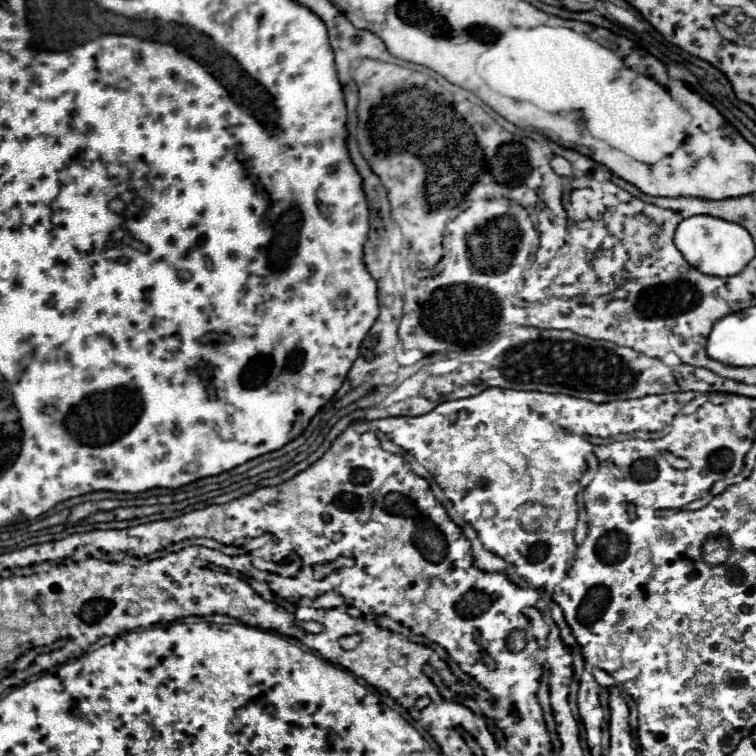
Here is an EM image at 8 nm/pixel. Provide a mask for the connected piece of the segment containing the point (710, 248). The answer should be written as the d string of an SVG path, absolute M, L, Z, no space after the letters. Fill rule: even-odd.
M705 214L703 216L685 218L677 226L673 242L675 242L677 250L683 254L683 258L693 268L697 268L703 274L721 276L721 278L739 274L749 264L749 260L755 256L753 238L743 226L739 226L735 222L727 222L727 220L715 218L715 216L705 216Z

